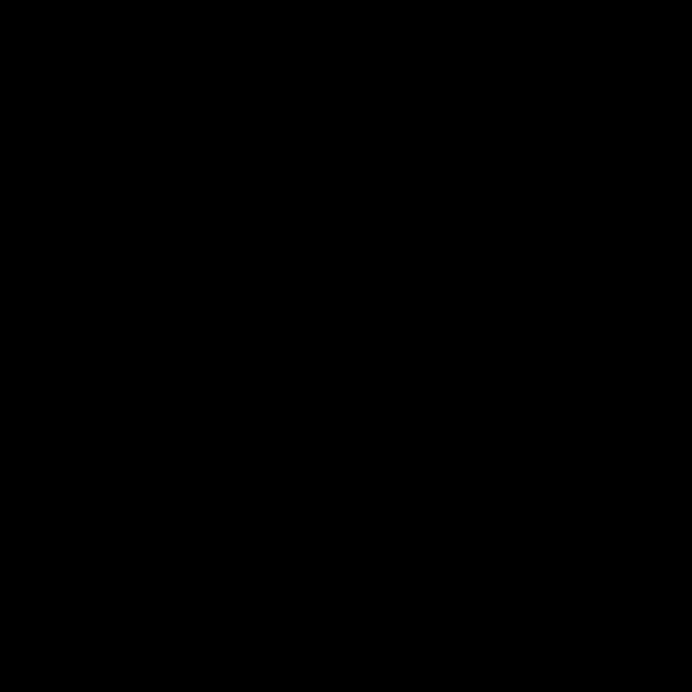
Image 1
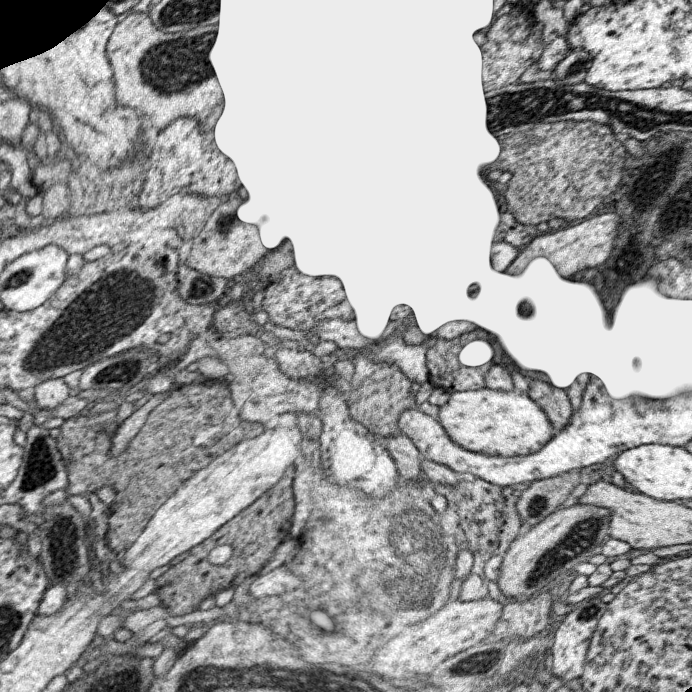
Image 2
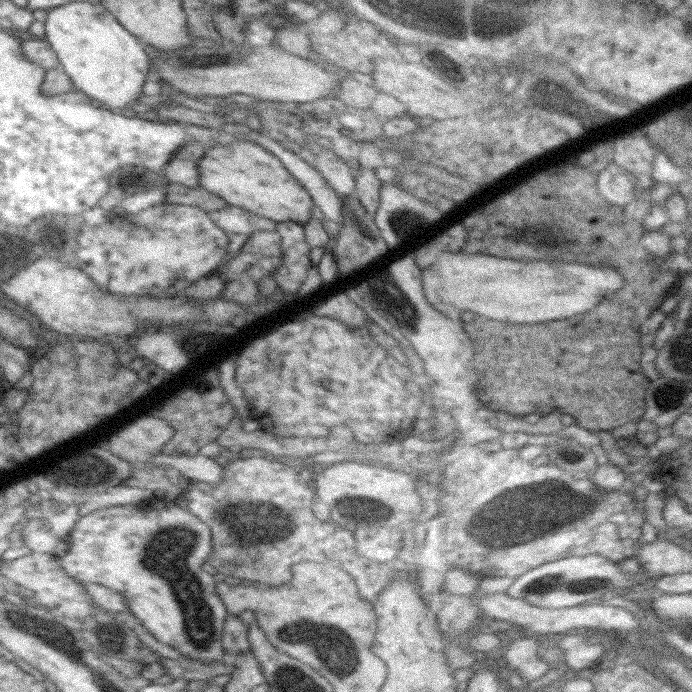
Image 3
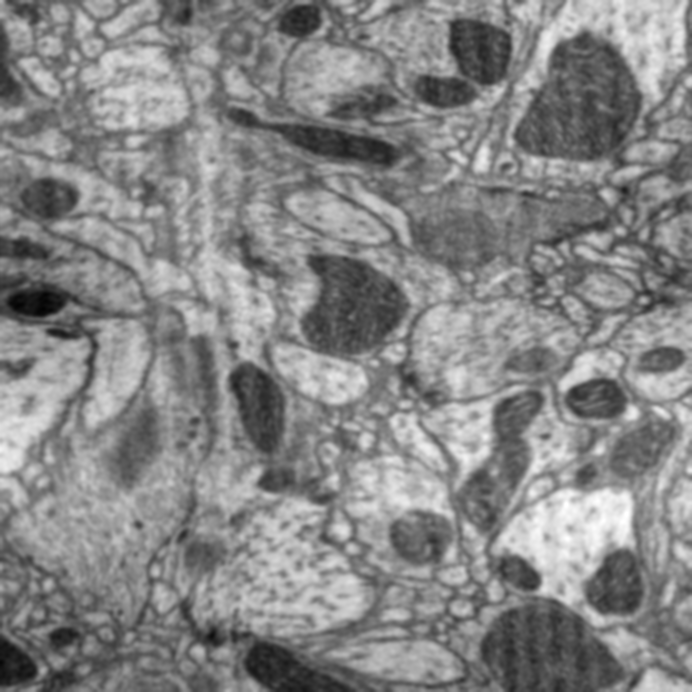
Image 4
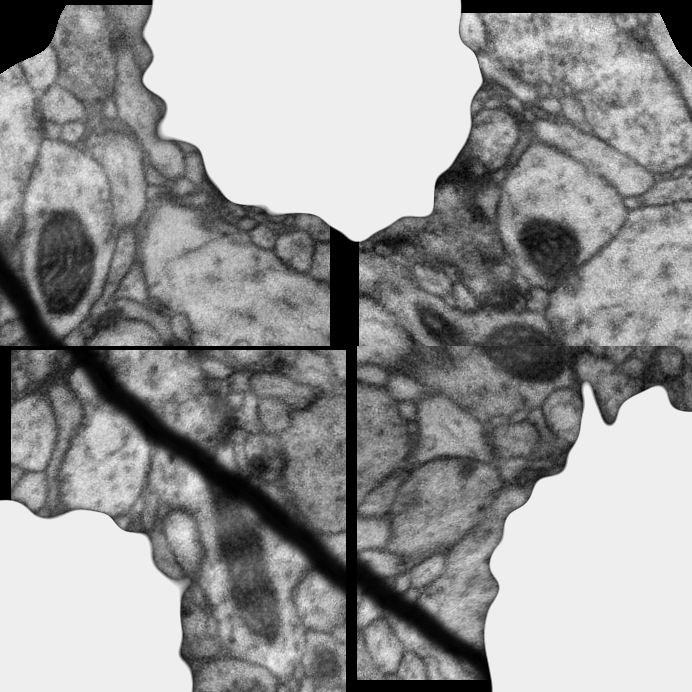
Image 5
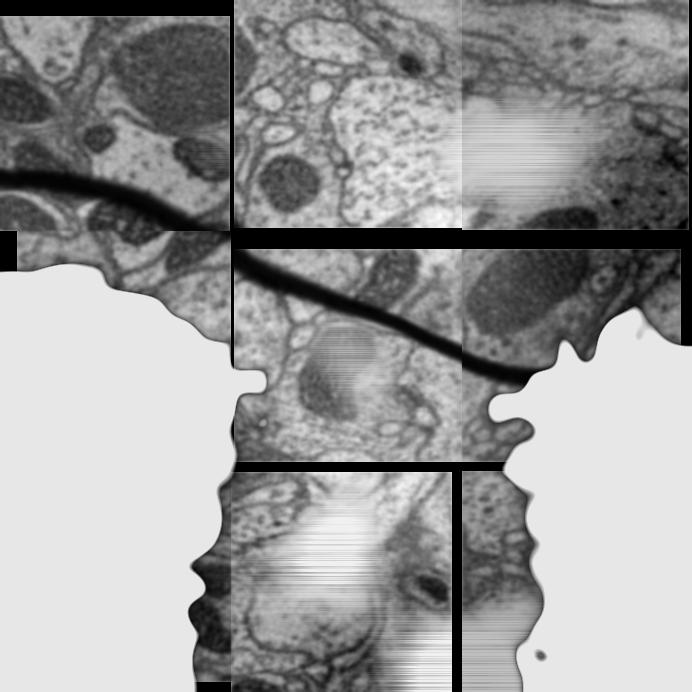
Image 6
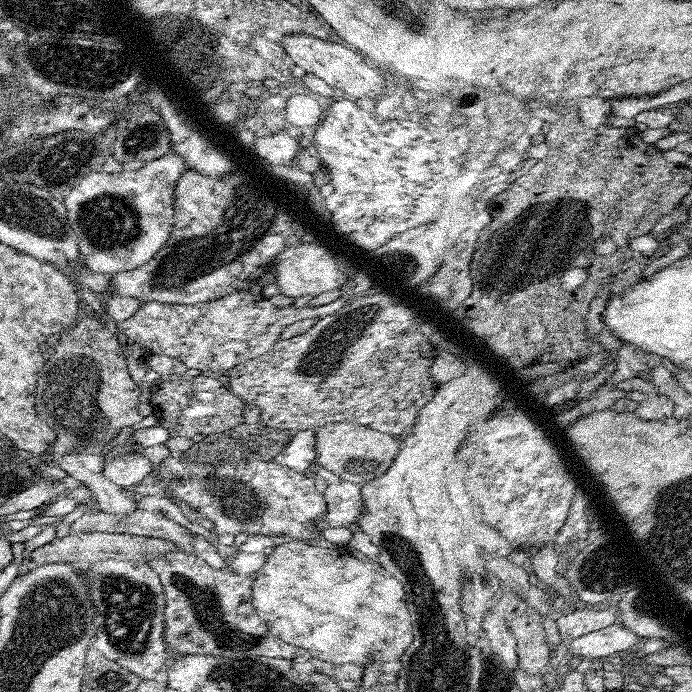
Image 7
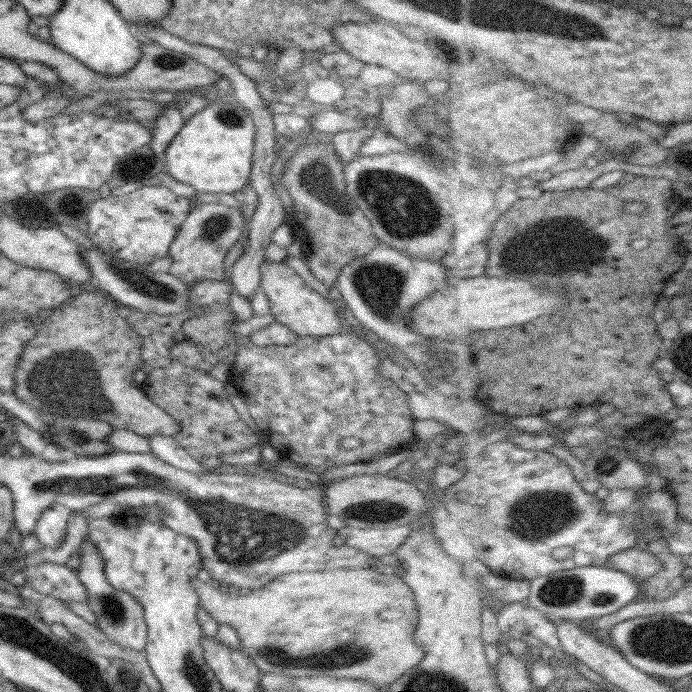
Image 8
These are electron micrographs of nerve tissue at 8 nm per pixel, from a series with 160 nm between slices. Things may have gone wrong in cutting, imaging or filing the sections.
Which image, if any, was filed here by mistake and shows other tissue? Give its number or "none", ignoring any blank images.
5

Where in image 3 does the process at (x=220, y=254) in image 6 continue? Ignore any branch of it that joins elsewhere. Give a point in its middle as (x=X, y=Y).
(x=263, y=253)

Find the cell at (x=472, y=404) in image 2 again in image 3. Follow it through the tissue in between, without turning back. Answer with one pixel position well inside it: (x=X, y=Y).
(x=250, y=176)

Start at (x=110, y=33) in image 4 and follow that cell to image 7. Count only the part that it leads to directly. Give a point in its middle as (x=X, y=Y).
(x=610, y=639)

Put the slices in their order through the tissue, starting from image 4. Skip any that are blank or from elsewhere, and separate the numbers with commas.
4, 6, 7, 8, 3, 2

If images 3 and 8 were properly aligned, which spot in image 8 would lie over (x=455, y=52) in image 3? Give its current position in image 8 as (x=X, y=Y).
(x=449, y=29)

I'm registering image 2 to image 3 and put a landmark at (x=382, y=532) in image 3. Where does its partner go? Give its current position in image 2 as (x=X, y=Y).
(x=201, y=220)

